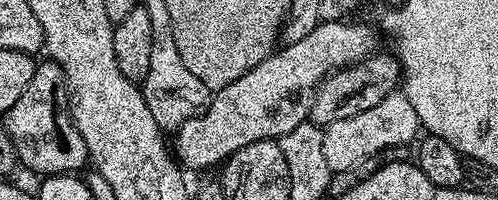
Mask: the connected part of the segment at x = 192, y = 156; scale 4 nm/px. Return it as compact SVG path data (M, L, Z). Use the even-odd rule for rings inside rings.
M323 20L301 42L284 43L271 53L265 62L253 66L249 74L241 74L237 82L218 89L210 97L209 103L199 115L189 118L174 133L173 152L184 169L199 172L202 168L218 169L237 150L249 146L258 140L279 140L301 123L309 120L311 107L320 84L340 68L348 68L357 62L376 55L380 33L367 24L351 24L347 20Z

